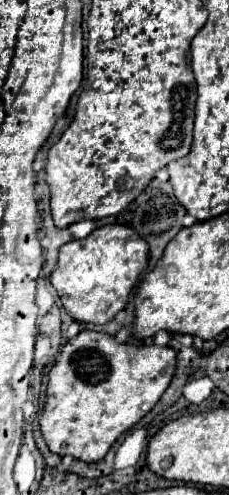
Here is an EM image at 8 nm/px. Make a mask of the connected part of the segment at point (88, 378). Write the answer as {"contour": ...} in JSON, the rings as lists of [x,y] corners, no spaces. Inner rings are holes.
{"contour":[[[81,331],[75,339],[69,339],[63,347],[55,367],[49,371],[47,383],[47,403],[41,417],[41,431],[47,447],[57,455],[73,455],[79,461],[95,463],[101,461],[111,445],[129,431],[137,421],[141,421],[167,391],[175,375],[175,351],[173,347],[159,345],[129,345],[119,343],[109,333]]]}

